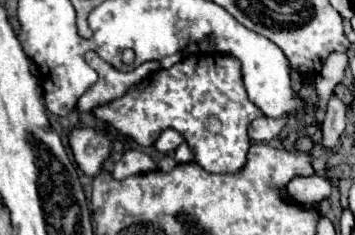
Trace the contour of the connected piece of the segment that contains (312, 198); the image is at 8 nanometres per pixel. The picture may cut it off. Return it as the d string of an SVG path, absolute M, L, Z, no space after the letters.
M297 176L287 184L289 194L299 200L299 202L321 202L323 198L327 198L331 194L331 186L327 182L327 178L321 176Z

